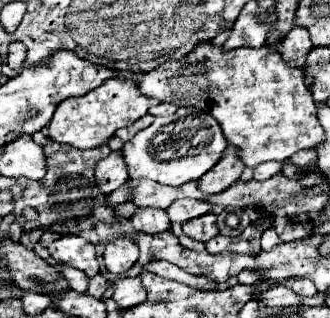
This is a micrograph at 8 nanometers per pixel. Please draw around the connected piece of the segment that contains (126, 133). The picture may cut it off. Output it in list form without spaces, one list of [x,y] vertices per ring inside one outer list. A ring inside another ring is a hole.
[[[145,115],[143,119],[135,121],[133,125],[127,125],[127,127],[123,127],[123,129],[119,129],[115,135],[117,135],[119,139],[123,139],[123,141],[129,141],[129,139],[133,139],[141,129],[149,127],[151,123],[153,123],[153,115]]]

